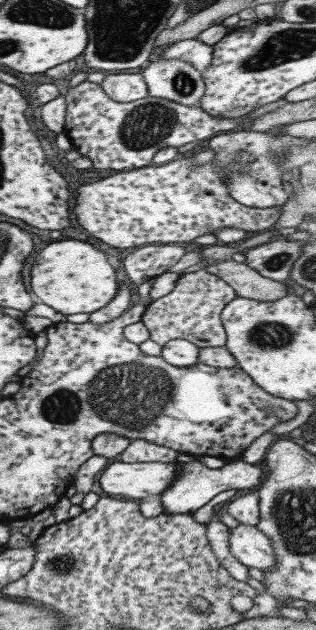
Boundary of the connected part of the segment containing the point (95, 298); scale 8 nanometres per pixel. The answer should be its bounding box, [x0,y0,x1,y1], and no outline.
[31,241,119,315]

